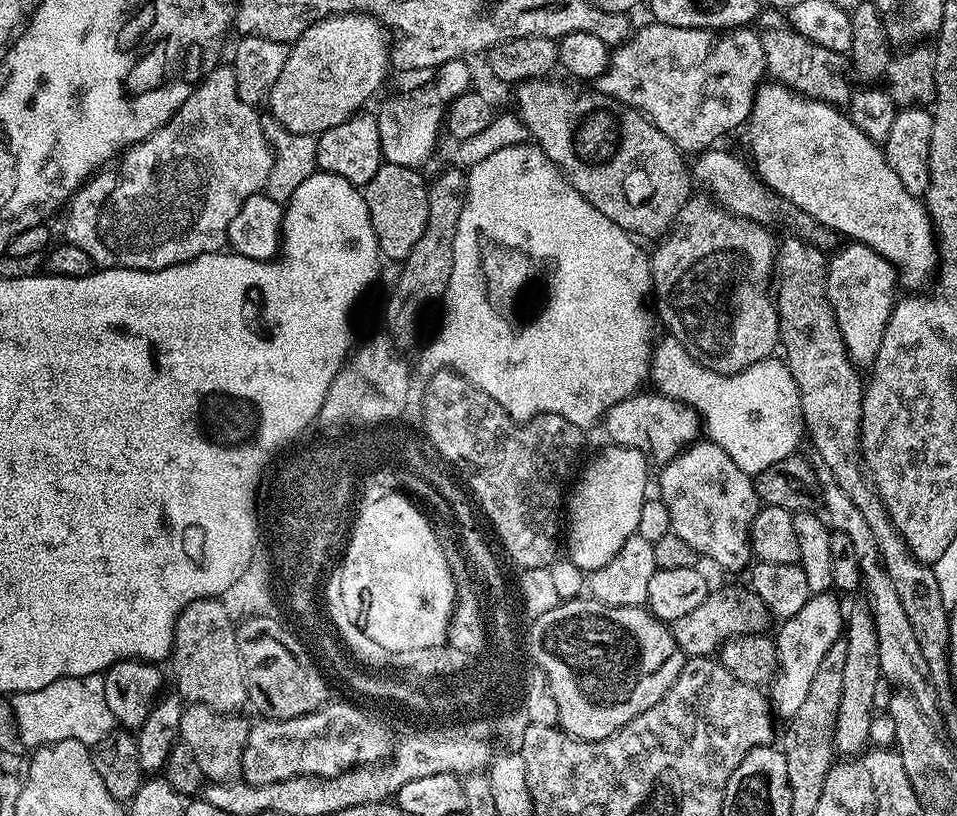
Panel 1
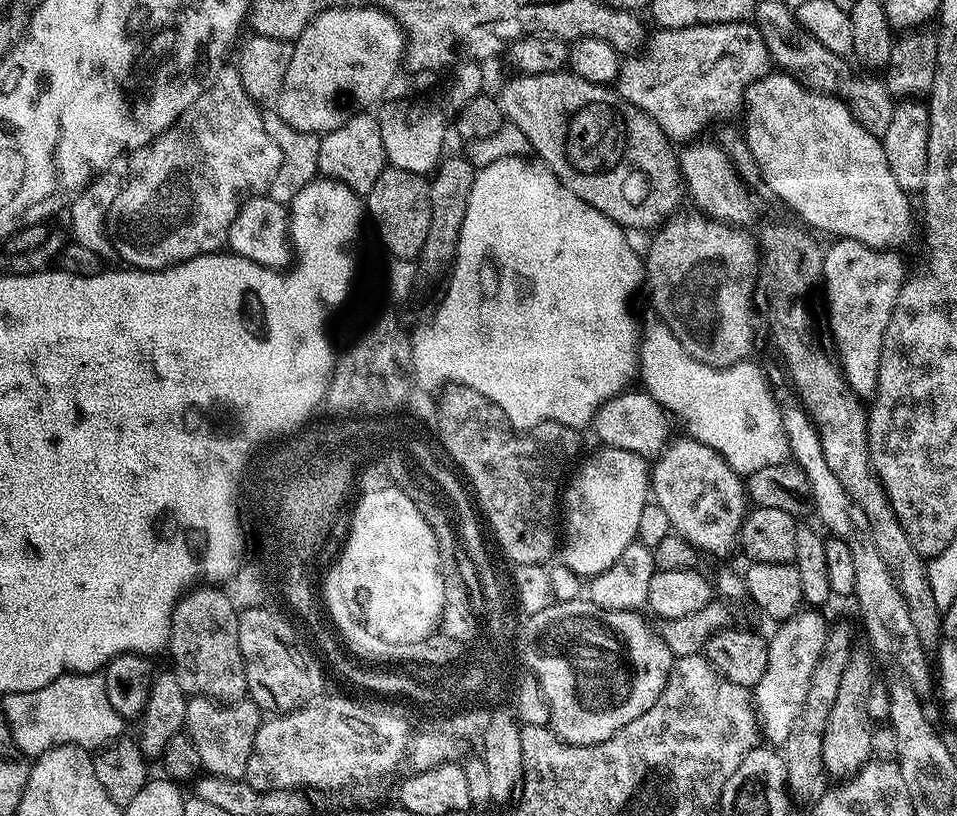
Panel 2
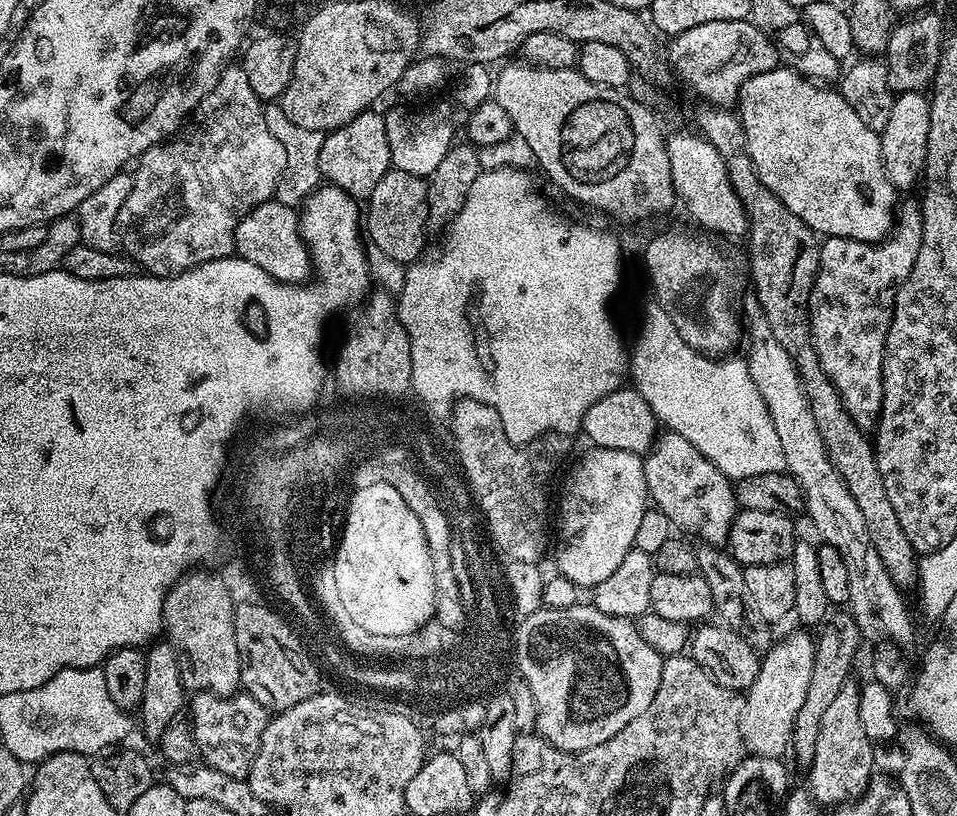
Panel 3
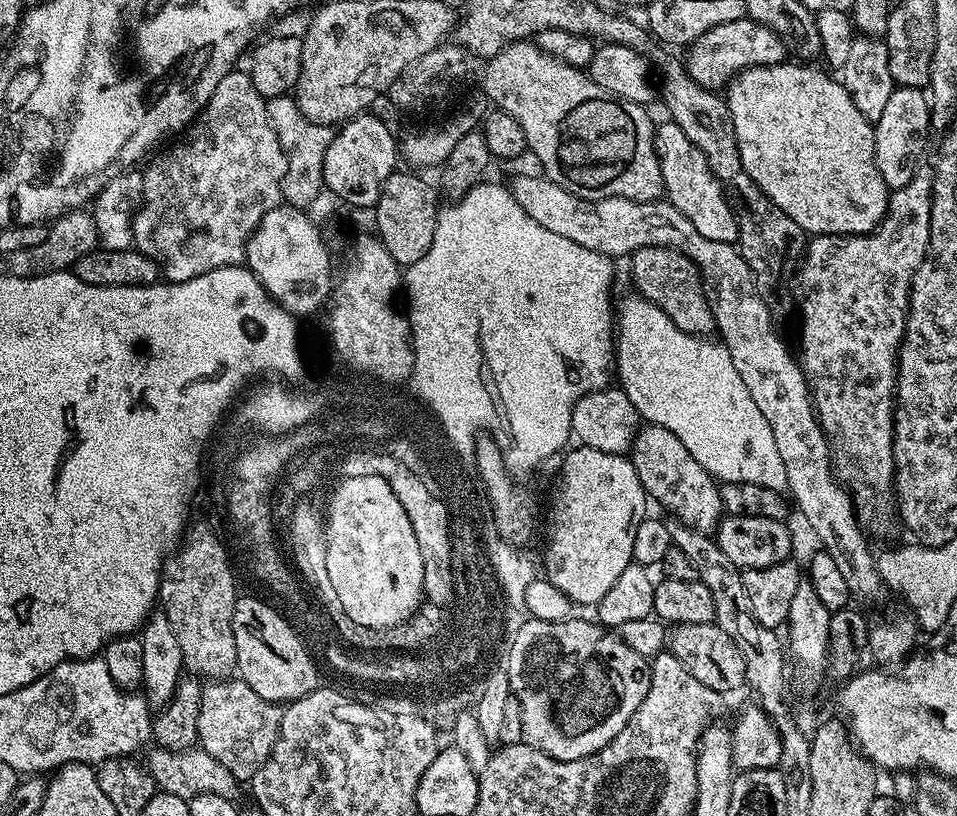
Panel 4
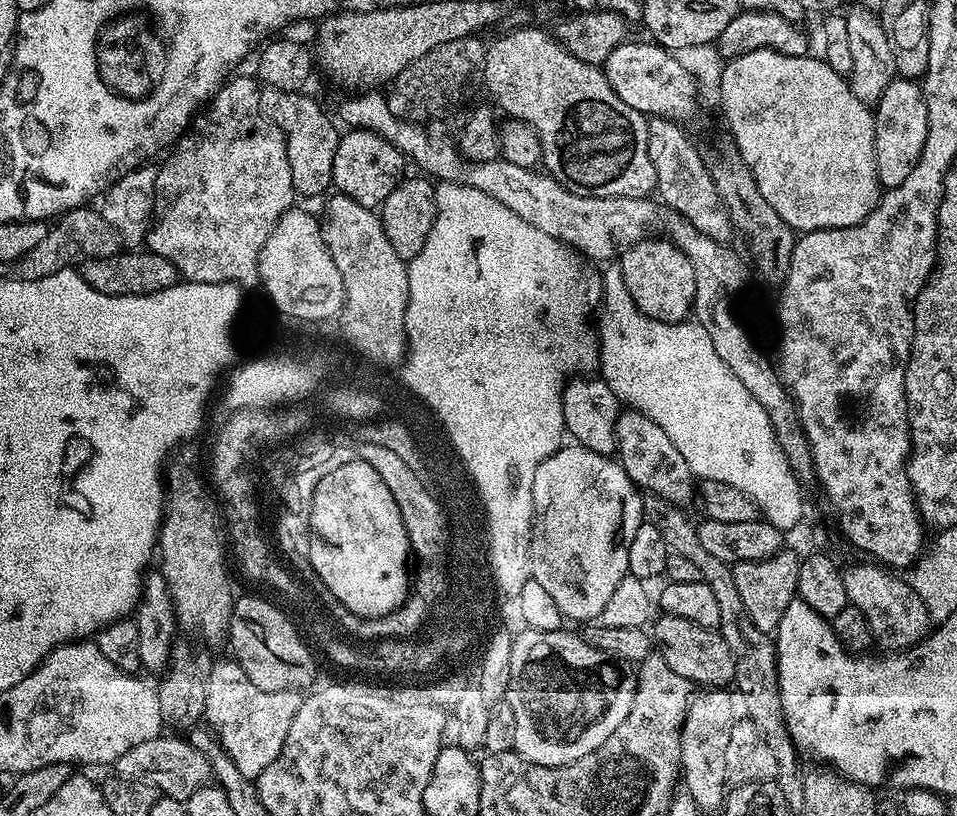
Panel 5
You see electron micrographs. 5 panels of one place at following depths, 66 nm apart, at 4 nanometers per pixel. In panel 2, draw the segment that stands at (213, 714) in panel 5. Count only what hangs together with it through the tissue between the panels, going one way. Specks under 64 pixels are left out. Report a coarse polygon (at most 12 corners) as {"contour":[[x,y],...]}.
{"contour":[[189,699],[186,735],[205,773],[247,777],[261,709]]}

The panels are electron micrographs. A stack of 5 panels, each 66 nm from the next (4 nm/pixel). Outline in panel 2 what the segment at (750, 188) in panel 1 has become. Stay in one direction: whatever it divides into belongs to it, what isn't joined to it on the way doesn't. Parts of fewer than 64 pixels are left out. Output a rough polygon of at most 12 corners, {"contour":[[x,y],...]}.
{"contour":[[719,143],[678,152],[680,178],[710,220],[748,226],[749,187]]}

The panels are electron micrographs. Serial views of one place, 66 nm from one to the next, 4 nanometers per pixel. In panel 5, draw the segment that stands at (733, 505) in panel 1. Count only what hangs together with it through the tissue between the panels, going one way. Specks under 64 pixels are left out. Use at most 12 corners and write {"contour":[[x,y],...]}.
{"contour":[[621,411],[616,452],[637,489],[677,506],[698,484],[662,426]]}

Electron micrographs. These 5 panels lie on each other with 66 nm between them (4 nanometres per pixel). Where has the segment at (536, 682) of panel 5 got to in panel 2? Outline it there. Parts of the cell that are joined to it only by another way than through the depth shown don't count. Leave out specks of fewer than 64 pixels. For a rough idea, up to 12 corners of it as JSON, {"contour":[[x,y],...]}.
{"contour":[[562,600],[520,657],[565,744],[606,742],[666,686],[639,611]]}

